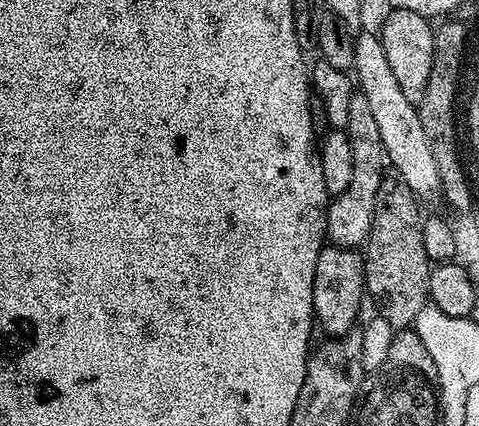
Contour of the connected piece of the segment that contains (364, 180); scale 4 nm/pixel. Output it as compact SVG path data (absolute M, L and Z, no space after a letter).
M353 94L350 101L350 121L346 130L350 137L350 149L354 149L354 170L346 193L335 196L328 204L326 239L333 247L360 249L367 244L368 234L378 221L376 202L380 199L380 186L384 183L384 167L386 168L382 133L378 133L374 113L370 113L370 104L364 95Z

